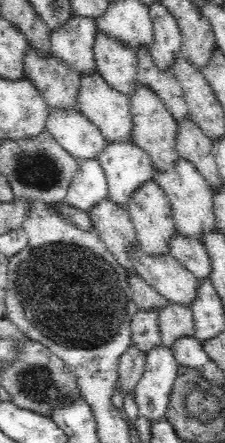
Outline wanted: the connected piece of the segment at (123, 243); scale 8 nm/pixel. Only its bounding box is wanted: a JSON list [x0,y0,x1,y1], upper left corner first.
[88,197,140,275]

